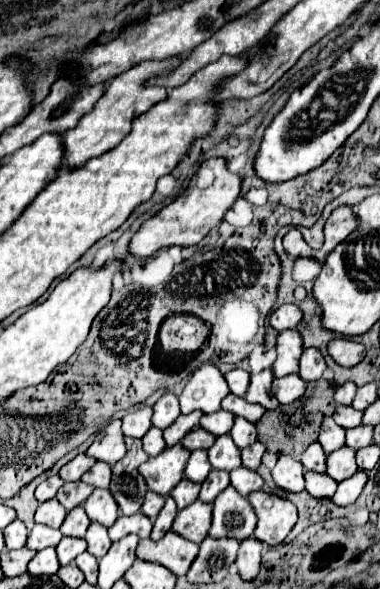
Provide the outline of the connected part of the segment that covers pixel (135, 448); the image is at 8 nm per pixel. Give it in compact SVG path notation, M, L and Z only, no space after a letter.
M126 438L128 452L122 460L118 460L112 468L112 482L110 492L116 498L120 512L124 516L140 512L144 502L144 494L148 490L146 480L138 472L138 466L146 462L150 456L142 450L142 442L138 438Z

